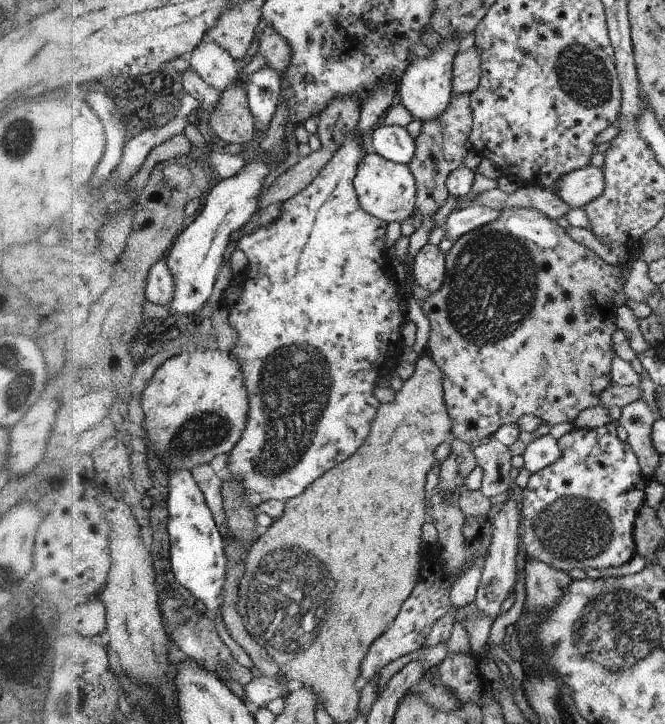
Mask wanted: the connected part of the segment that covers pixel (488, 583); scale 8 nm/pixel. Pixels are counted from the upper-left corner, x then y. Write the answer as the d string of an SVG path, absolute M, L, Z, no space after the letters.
M515 496L508 498L504 503L499 504L500 511L492 519L493 533L491 534L491 543L484 558L484 568L481 571L481 579L475 596L479 611L485 612L485 615L496 618L500 614L502 602L514 590L517 581L516 576L516 554L519 548L519 520L521 514L516 507Z

